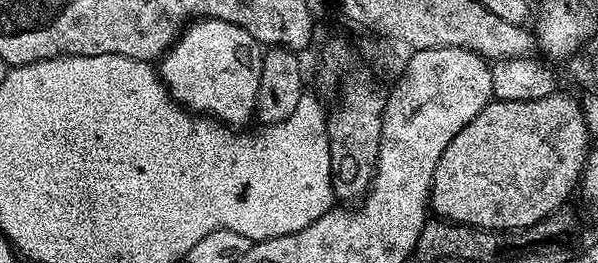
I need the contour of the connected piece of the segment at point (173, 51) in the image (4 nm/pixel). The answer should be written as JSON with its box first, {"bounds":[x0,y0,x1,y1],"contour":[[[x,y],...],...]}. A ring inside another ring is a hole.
{"bounds":[157,19,265,126],"contour":[[[201,19],[187,25],[168,52],[157,64],[160,80],[167,93],[189,112],[206,114],[228,126],[238,125],[238,120],[251,120],[255,110],[257,86],[261,82],[261,62],[265,48],[241,26],[224,20]]]}

